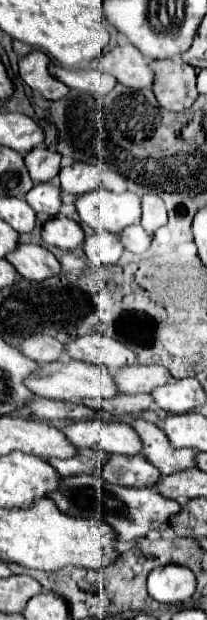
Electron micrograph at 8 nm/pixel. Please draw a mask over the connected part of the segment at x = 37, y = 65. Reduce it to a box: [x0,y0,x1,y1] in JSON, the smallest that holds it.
[19,51,69,99]

